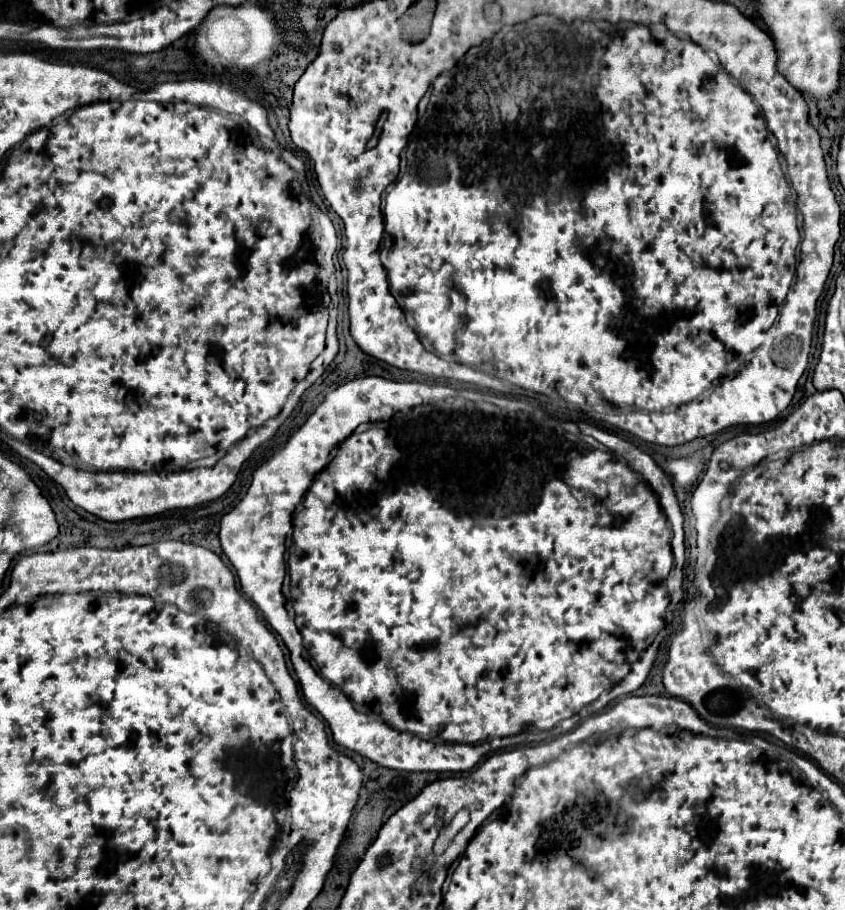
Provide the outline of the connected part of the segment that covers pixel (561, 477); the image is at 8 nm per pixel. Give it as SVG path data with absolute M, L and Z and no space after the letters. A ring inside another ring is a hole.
M367 376L367 377L359 377L359 378L357 378L357 379L353 379L353 380L352 380L352 381L348 381L348 382L347 382L347 383L345 383L345 384L343 384L343 385L341 385L341 387L337 387L337 389L335 389L335 391L331 391L331 392L330 392L330 393L329 393L329 395L327 395L327 397L325 397L325 401L323 401L323 403L321 403L321 405L319 405L319 407L317 407L317 409L315 409L315 413L313 413L313 415L311 415L311 417L309 417L309 419L307 419L307 423L305 423L305 425L303 425L303 427L301 427L301 429L299 429L299 431L297 431L297 433L295 433L295 435L293 435L293 437L291 437L291 439L289 439L289 441L287 441L287 445L285 445L285 447L283 447L283 449L281 449L281 451L279 451L279 453L275 453L275 455L273 455L273 457L271 457L271 459L269 459L269 461L265 461L265 463L263 463L263 465L261 465L261 467L259 467L259 469L257 469L257 471L255 471L255 473L253 473L253 481L251 481L251 485L249 485L249 489L247 489L247 495L245 495L245 497L243 497L243 499L241 499L241 501L239 501L239 503L237 503L237 505L235 505L235 507L233 507L233 511L229 511L229 513L227 513L227 515L223 515L223 517L221 517L221 533L219 533L219 539L221 539L221 545L223 545L223 551L225 551L225 555L227 555L227 557L229 557L229 561L231 561L231 565L233 565L233 567L235 567L235 569L237 569L237 577L239 577L239 583L241 583L241 591L243 591L243 593L245 593L245 595L247 595L247 597L249 597L249 599L251 599L251 601L253 601L253 603L255 603L255 605L257 605L257 607L259 607L259 611L261 611L261 613L263 613L263 617L265 617L265 619L267 619L267 623L269 623L269 625L271 625L271 627L273 627L273 631L277 631L277 633L279 633L279 635L281 635L281 637L283 637L283 641L285 641L285 645L287 645L287 643L291 643L291 645L287 645L287 649L289 649L289 657L291 657L291 661L293 661L293 669L295 669L295 675L297 675L297 679L299 679L299 683L301 683L301 691L303 691L303 695L305 695L305 699L307 699L307 703L309 703L309 705L313 705L313 707L315 707L315 709L317 709L317 711L319 711L319 713L321 713L321 715L323 715L323 719L325 719L325 721L327 721L327 723L329 723L329 727L331 727L331 733L333 733L333 741L335 741L335 743L337 743L337 745L341 745L341 747L345 747L345 749L349 749L349 751L355 751L355 753L359 753L359 755L363 755L363 757L367 757L367 759L371 759L371 761L375 761L375 763L377 763L377 765L381 765L381 767L387 767L387 769L397 769L397 771L435 771L435 773L445 773L445 771L451 771L451 773L459 773L459 771L469 771L469 769L473 769L473 767L475 767L475 765L477 765L477 763L479 763L479 759L481 759L481 757L485 757L485 755L489 755L489 751L491 751L491 753L493 753L493 751L499 751L499 749L507 749L507 747L515 747L515 741L523 741L523 737L527 737L527 733L539 733L539 739L541 739L541 733L545 733L545 731L551 731L551 729L553 729L553 727L555 727L555 725L557 725L557 723L559 723L559 721L563 721L563 719L567 719L567 717L571 717L571 715L575 715L575 713L579 713L579 709L581 709L581 707L583 707L583 705L587 705L587 707L585 707L585 709L583 709L583 711L581 711L581 713L579 713L579 715L575 715L575 717L571 717L571 719L567 719L567 721L563 721L563 729L573 729L573 727L575 727L575 725L577 725L577 723L579 723L579 721L583 721L583 719L585 719L585 717L589 717L589 715L593 715L593 713L597 713L597 711L601 711L601 709L603 709L603 707L605 707L605 705L607 705L607 703L609 703L609 701L613 701L613 699L617 699L617 697L621 697L621 695L627 695L627 693L633 693L633 691L637 691L637 689L639 689L639 687L641 687L641 685L643 685L643 683L645 683L645 679L647 679L647 677L648 677L648 676L649 676L649 671L651 671L651 667L653 667L653 663L655 663L655 657L657 657L657 652L658 652L658 650L659 650L659 648L660 648L660 645L661 645L661 644L662 644L662 642L663 642L663 641L664 641L664 640L665 640L665 636L659 636L659 637L657 637L657 638L656 638L656 639L655 639L655 635L657 635L657 633L659 633L659 631L661 631L661 629L663 629L663 627L665 627L665 613L666 613L666 622L668 622L668 623L670 623L670 622L672 622L672 619L673 619L673 613L672 613L672 612L673 612L673 611L674 611L674 610L675 610L675 608L676 608L676 606L678 606L678 604L679 604L679 601L681 601L681 600L682 600L682 598L683 598L683 589L682 589L682 585L683 585L683 565L685 565L685 561L686 561L686 558L685 558L685 533L683 533L683 513L681 513L681 507L679 507L679 503L677 503L677 497L675 497L675 489L673 489L673 483L671 483L671 477L669 477L669 475L667 475L667 473L665 473L665 471L663 471L663 469L661 469L661 467L659 467L659 465L657 465L657 463L655 463L655 461L653 461L653 463L651 463L651 457L649 457L649 455L647 455L647 453L643 453L643 451L641 451L641 449L637 449L637 447L635 447L635 445L633 445L633 443L629 443L629 441L623 441L623 439L622 439L622 438L619 438L619 437L618 437L618 436L617 436L617 435L615 435L615 434L612 434L612 433L610 433L610 432L608 432L608 431L605 431L605 430L603 430L603 429L600 429L600 428L597 428L597 427L595 427L595 426L591 426L591 425L589 425L589 424L586 424L586 423L579 423L579 424L578 424L578 427L579 427L579 429L580 429L580 432L581 432L581 433L582 433L582 434L584 434L584 435L581 435L581 433L579 433L579 429L577 429L577 425L573 425L573 423L569 423L569 421L559 421L559 419L553 419L553 417L549 417L549 415L547 415L547 413L543 413L543 411L533 411L533 409L531 409L531 407L527 407L527 405L526 405L526 397L527 397L527 396L524 396L524 395L522 395L522 394L514 394L514 395L507 395L507 394L502 394L502 393L497 393L497 392L494 392L494 391L491 391L491 390L483 390L483 388L482 388L482 387L479 387L479 386L478 386L478 385L475 385L475 384L473 384L473 383L465 383L465 382L461 382L461 381L457 381L457 380L455 380L455 379L445 379L445 378L443 378L443 377L442 377L442 378L435 378L435 377L433 377L433 383L429 383L429 385L428 385L428 384L427 384L427 383L426 383L426 382L417 382L417 381L403 381L403 383L397 383L397 381L387 381L387 379L385 379L385 378L383 378L383 377L370 377L370 376ZM429 401L434 401L434 405L433 405L433 403L431 403L431 405L427 405L427 407L425 407L425 409L427 409L427 411L423 411L423 419L417 419L417 421L421 421L421 423L415 423L415 419L413 419L413 421L411 421L411 419L409 419L409 421L405 421L405 423L403 423L403 421L401 421L401 423L393 423L393 425L385 425L385 427L378 427L378 425L376 425L376 426L377 426L377 427L374 427L374 424L373 424L373 423L371 423L371 421L387 421L387 419L389 419L389 417L391 417L391 415L395 415L395 413L397 413L397 411L401 411L401 409L405 409L405 407L413 407L413 405L421 405L421 403L429 403ZM585 435L588 435L588 436L591 436L591 437L593 437L593 438L594 438L594 439L595 439L595 440L597 440L597 441L598 441L598 442L599 442L599 443L603 443L603 445L605 445L605 447L607 447L607 449L615 449L615 453L619 453L619 455L621 455L621 457L623 457L623 459L625 459L625 461L627 461L627 463L629 463L629 465L631 465L631 469L629 469L629 467L627 467L627 465L625 465L625 463L623 463L623 459L621 459L621 457L617 457L617 455L613 455L613 453L611 453L611 451L607 451L607 449L597 449L597 447L601 447L601 445L599 445L599 443L597 443L597 441L593 441L593 439L591 439L591 437L585 437ZM333 447L337 447L337 455L335 455L335 457L333 457L333 459L331 459L331 463L329 463L329 455L331 455L331 449L333 449ZM301 499L303 499L303 509L301 509L301 511L299 511L299 513L295 513L295 517L293 517L293 527L291 527L291 513L293 513L293 509L295 509L295 505L297 505L297 503L299 503L299 501L301 501ZM287 537L291 537L291 541L293 541L293 543L291 543L291 549L289 549L289 589L291 589L291 599L293 599L293 611L295 611L295 623L294 623L294 620L293 620L293 619L291 619L291 617L289 617L289 615L287 615L287 609L285 609L285 597L283 597L283 593L281 593L281 585L283 585L283 579L285 579L285 577L286 577L286 575L287 575L287 559L286 559L286 557L285 557L285 551L287 551L287 545L285 545L285 543L287 543ZM637 645L639 645L639 649L641 649L641 651L643 651L643 649L647 649L647 650L646 650L646 651L645 651L645 653L643 653L643 655L641 655L641 659L639 659L639 661L635 661L635 663L633 663L633 665L631 665L631 663L629 663L629 659L627 659L627 653L629 653L629 651L633 651L633 649L637 649ZM303 647L305 647L305 649L307 649L307 651L309 651L309 655L311 655L311 659L313 659L313 661L315 661L315 665L317 665L317 669L319 669L319 673L321 673L321 675L323 675L323 677L325 677L325 679L327 679L327 681L323 681L323 677L319 677L319 673L317 673L317 671L315 671L315 669L313 669L313 667L311 667L311 665L309 665L309 661L307 661L307 657L305 657L305 653L303 653ZM329 681L331 681L331 683L333 683L333 685L337 685L337 687L339 687L339 689L341 689L341 691L343 691L343 693L345 693L345 695L347 695L347 697L349 697L349 699L351 699L351 701L353 701L353 703L359 703L359 705L365 705L365 707L369 707L369 709L371 709L371 711L373 711L373 713L375 713L375 715L377 715L377 717L381 717L381 719L383 719L383 721L385 721L385 723L387 723L387 725L383 725L383 721L377 721L377 719L373 719L373 717L369 717L369 715L365 715L365 713L359 713L359 711L355 711L355 707L353 707L353 703L351 703L351 701L347 701L347 697L343 697L343 693L341 693L341 691L339 691L339 689L333 689L333 685L331 685L331 683L329 683Z

